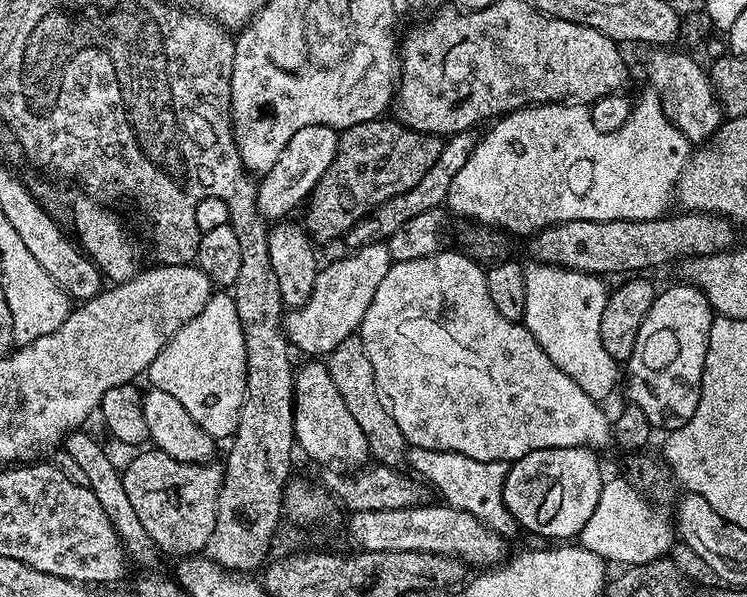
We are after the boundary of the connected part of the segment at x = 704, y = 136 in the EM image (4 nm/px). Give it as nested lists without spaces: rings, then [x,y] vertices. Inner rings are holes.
[[[649,47],[644,56],[644,72],[657,92],[664,117],[693,145],[700,146],[712,139],[722,123],[722,109],[716,92],[708,81],[705,65],[700,65],[684,52],[671,47]]]

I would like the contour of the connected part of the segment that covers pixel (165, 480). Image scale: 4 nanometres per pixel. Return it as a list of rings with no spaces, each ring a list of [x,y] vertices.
[[[159,450],[151,451],[138,453],[122,468],[126,495],[130,497],[130,506],[134,506],[134,514],[138,514],[142,526],[146,526],[146,534],[150,534],[153,545],[159,551],[161,548],[164,552],[173,552],[176,558],[203,553],[210,542],[210,534],[214,534],[218,494],[222,490],[225,469],[216,465],[216,462],[191,464],[180,462],[178,458],[170,458],[170,454]]]

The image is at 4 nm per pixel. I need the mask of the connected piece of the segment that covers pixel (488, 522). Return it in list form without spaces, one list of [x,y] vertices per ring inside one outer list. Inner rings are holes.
[[[412,448],[406,456],[407,463],[412,463],[411,471],[423,478],[437,493],[442,495],[443,503],[450,508],[466,510],[466,514],[474,514],[490,530],[494,530],[505,538],[511,538],[518,532],[514,517],[506,510],[502,490],[506,482],[508,464],[502,460],[475,460],[457,452],[435,452],[425,448]]]

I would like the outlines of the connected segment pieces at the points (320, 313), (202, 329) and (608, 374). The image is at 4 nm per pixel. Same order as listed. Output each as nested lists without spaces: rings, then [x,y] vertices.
[[[387,243],[367,244],[349,251],[341,260],[325,263],[316,273],[314,290],[300,308],[293,308],[284,317],[284,332],[289,345],[297,353],[309,352],[312,358],[327,357],[346,338],[357,335],[366,310],[370,310],[372,291],[386,278],[394,261]]]
[[[214,294],[210,298],[210,302],[206,302],[202,314],[198,314],[193,320],[183,324],[170,338],[170,342],[166,342],[166,346],[160,351],[158,358],[154,358],[154,362],[148,367],[146,376],[147,379],[152,379],[151,387],[161,388],[174,394],[174,398],[178,398],[178,402],[182,402],[182,406],[186,406],[186,414],[190,414],[190,418],[194,418],[213,438],[221,438],[220,436],[228,438],[235,433],[239,426],[240,411],[244,405],[244,395],[247,393],[246,348],[246,338],[242,322],[238,320],[235,299],[231,295]]]
[[[543,262],[535,265],[537,268],[528,268],[524,273],[526,282],[526,306],[524,307],[524,319],[522,321],[531,336],[536,339],[538,346],[550,357],[555,364],[590,398],[597,402],[604,402],[604,399],[616,388],[616,383],[621,383],[622,368],[610,354],[606,354],[606,346],[602,346],[602,310],[608,301],[609,285],[604,285],[605,277],[590,272],[573,272],[570,268],[561,268],[558,264],[546,264]]]

